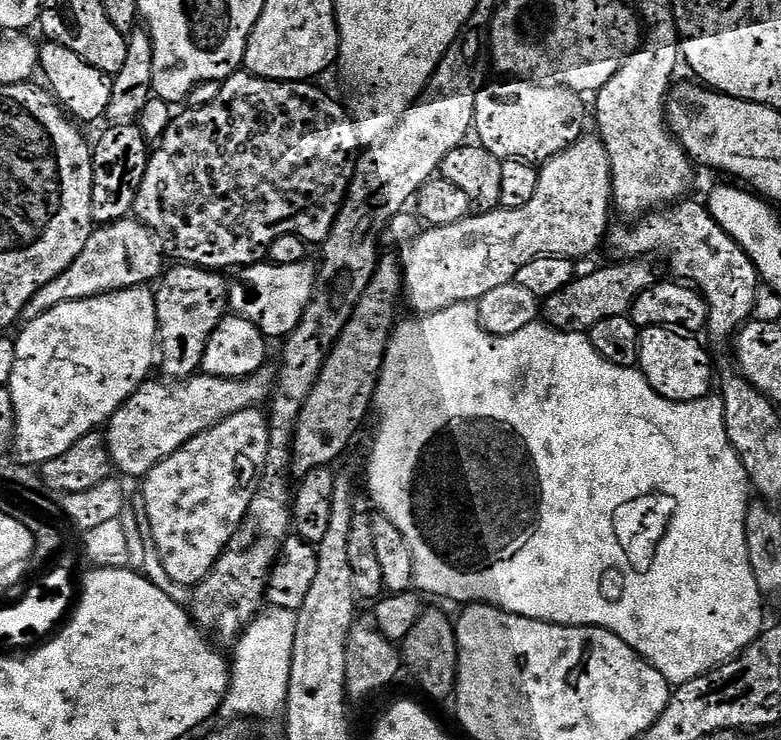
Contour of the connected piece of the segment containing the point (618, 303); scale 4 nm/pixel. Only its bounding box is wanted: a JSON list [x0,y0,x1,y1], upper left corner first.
[542,262,654,333]

